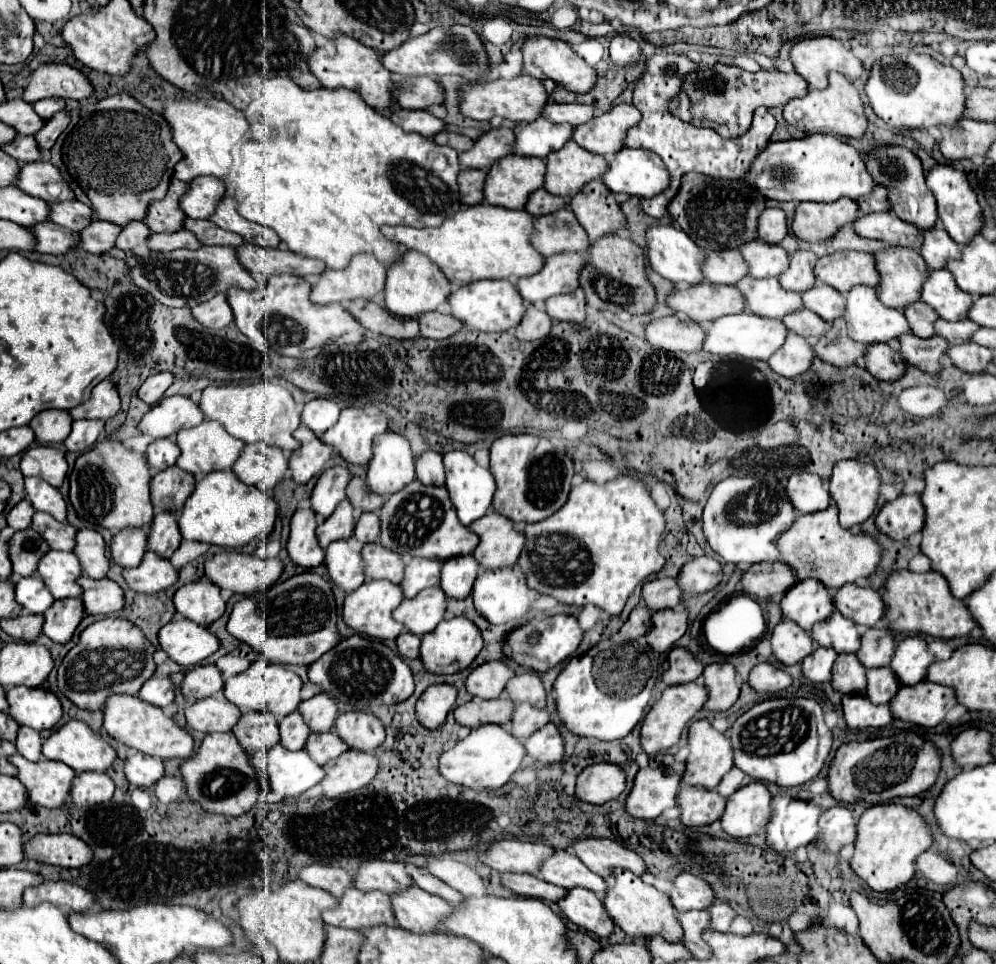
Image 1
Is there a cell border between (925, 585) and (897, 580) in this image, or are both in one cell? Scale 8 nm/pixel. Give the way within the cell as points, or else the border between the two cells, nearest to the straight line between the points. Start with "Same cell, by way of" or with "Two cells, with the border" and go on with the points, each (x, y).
Same cell, by way of (918, 580)

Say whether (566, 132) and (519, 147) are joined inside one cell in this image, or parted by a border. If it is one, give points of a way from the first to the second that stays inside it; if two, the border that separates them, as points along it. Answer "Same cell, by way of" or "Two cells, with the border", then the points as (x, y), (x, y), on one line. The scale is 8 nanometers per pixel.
Same cell, by way of (543, 142)

